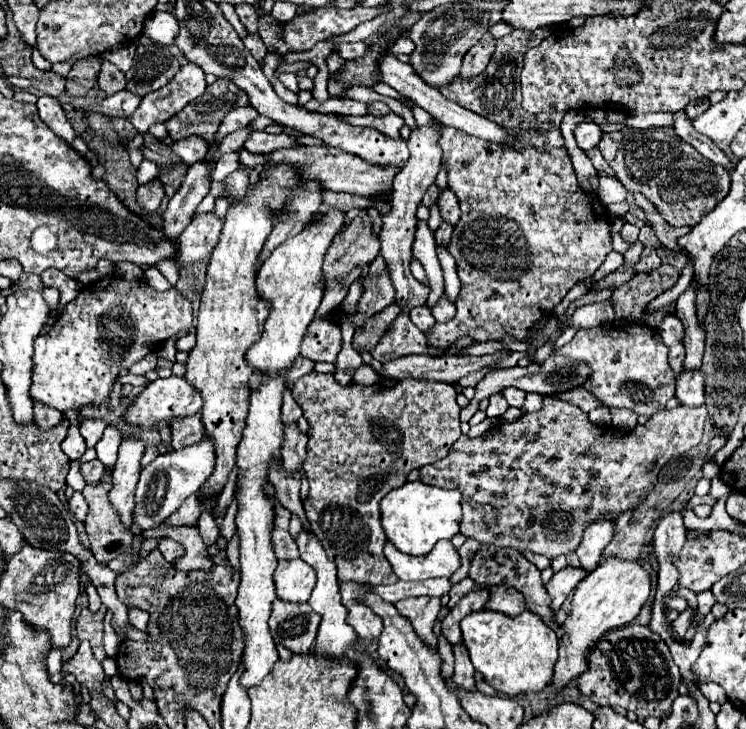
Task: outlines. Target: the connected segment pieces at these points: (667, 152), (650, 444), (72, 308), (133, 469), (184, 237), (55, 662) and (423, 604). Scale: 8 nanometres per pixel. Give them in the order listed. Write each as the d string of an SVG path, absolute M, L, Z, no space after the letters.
M626 128L620 132L608 132L602 134L602 140L598 144L604 160L610 164L610 168L616 172L618 180L632 192L644 194L662 214L666 222L672 226L696 226L710 210L718 206L720 200L728 196L730 190L730 174L722 166L710 164L702 154L698 154L688 142L684 142L680 136L674 134L672 128L648 128L648 130L636 130Z
M544 396L544 408L534 412L534 414L522 414L516 422L500 422L496 426L492 426L488 432L484 432L482 436L478 438L468 438L468 436L460 436L456 442L454 442L454 448L450 448L448 456L438 460L436 464L430 464L426 468L420 468L420 480L426 482L426 484L432 484L432 486L438 486L438 488L456 488L462 492L462 524L460 524L460 532L468 538L474 538L482 544L492 544L492 546L502 546L502 548L516 548L516 550L528 550L528 552L534 552L534 554L542 554L546 558L556 558L560 554L572 554L576 552L578 544L582 542L582 534L584 530L598 522L598 520L616 520L620 514L628 512L628 510L634 510L638 504L642 504L642 500L650 494L650 486L654 488L656 480L658 480L658 472L662 470L662 466L676 458L676 456L682 456L684 452L688 452L690 448L698 446L700 440L702 440L702 434L704 434L704 420L706 420L706 408L700 406L700 408L686 408L686 406L678 406L674 410L662 410L662 412L656 412L654 416L648 418L646 424L638 424L632 432L618 432L616 428L602 428L602 426L596 426L588 420L588 414L582 412L578 406L572 406L568 402L560 402L556 400L554 396Z
M116 276L100 278L80 290L80 294L64 306L58 314L52 330L34 340L34 368L32 368L32 386L30 398L42 402L48 408L56 408L62 414L68 410L80 410L84 406L102 406L108 404L112 386L118 380L120 370L130 368L140 362L146 354L156 352L170 336L192 326L192 306L176 290L156 292L144 280L124 280Z
M128 438L120 444L118 460L112 470L114 488L110 488L110 504L118 512L122 524L132 526L132 510L134 510L134 488L140 476L140 460L144 454L144 444L136 438Z
M198 214L190 222L190 226L178 236L178 254L174 256L174 264L178 268L186 268L206 256L212 254L218 244L218 236L222 230L222 220L214 214Z
M53 649L50 651L48 658L46 659L46 666L49 676L58 673L62 669L62 650Z
M432 596L404 598L404 600L396 602L394 606L402 616L406 616L412 622L416 634L424 642L428 642L430 646L436 646L436 636L432 632L432 626L440 612L440 598L432 598Z

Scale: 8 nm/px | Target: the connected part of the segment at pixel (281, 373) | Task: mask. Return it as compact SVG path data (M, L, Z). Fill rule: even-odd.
M328 210L314 228L302 230L298 236L280 244L270 258L264 262L264 268L258 270L256 276L256 292L262 300L270 302L270 314L264 324L262 338L248 348L246 362L254 372L262 374L262 384L250 392L246 426L242 430L242 440L236 448L236 532L240 538L240 586L236 596L238 606L238 624L244 632L244 674L240 682L244 688L258 686L272 666L280 660L276 644L270 634L268 618L272 610L272 602L276 600L274 588L274 568L278 558L274 556L272 530L274 530L274 502L266 492L270 466L280 466L282 462L282 442L284 442L284 424L280 420L282 408L282 392L286 390L286 372L292 368L296 356L300 354L300 344L306 334L310 320L314 318L316 308L324 296L324 280L322 280L322 260L332 242L332 238L344 226L344 214L340 210Z

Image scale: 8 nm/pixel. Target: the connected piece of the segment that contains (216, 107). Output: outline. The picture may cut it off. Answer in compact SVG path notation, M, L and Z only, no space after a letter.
M218 78L214 84L210 84L206 88L206 92L198 100L192 100L190 104L186 104L186 108L182 108L176 116L172 116L166 122L166 126L168 126L168 132L172 134L174 140L180 140L180 138L186 138L190 134L196 134L196 136L202 136L206 142L210 142L214 138L214 132L218 130L222 118L226 116L226 112L236 108L236 106L248 106L248 104L250 102L248 102L246 92L238 90L238 86L232 84L226 78Z

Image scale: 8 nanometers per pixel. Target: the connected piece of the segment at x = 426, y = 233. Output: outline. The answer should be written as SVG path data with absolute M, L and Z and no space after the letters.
M416 218L416 232L414 232L414 244L412 244L412 254L414 258L422 264L430 294L428 294L428 308L434 308L440 296L444 294L444 278L442 278L442 268L436 258L436 240L434 240L434 230L428 228L426 220Z

